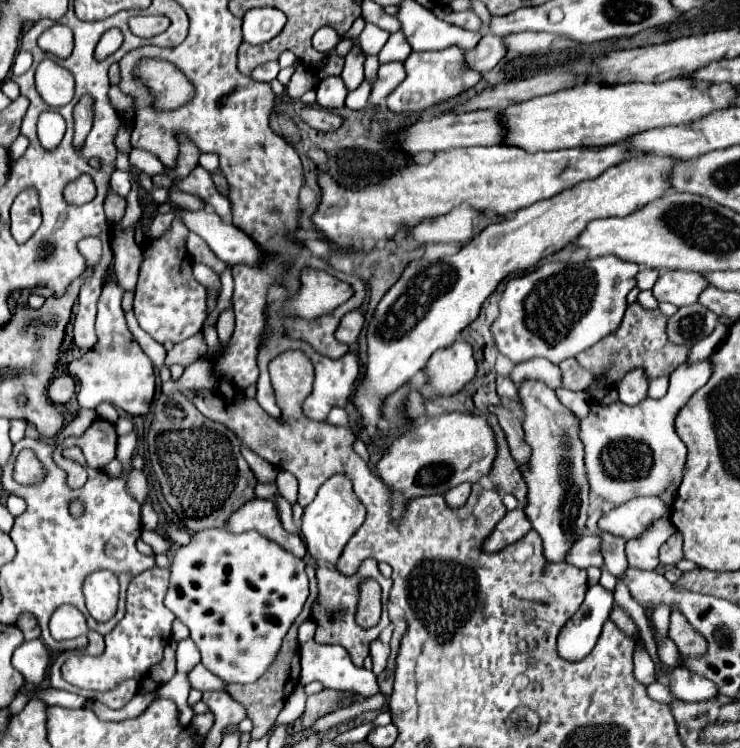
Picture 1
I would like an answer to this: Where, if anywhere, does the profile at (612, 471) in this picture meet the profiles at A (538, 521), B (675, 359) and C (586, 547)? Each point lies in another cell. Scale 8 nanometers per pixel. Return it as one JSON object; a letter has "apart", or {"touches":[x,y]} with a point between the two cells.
{"A":{"touches":[584,457]},"B":{"touches":[676,367]},"C":"apart"}

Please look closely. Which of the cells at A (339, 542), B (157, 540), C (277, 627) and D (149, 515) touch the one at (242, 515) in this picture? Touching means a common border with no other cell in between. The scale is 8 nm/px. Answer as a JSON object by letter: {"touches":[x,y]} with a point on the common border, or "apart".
{"A":{"touches":[304,544]},"B":"apart","C":{"touches":[267,539]},"D":"apart"}

